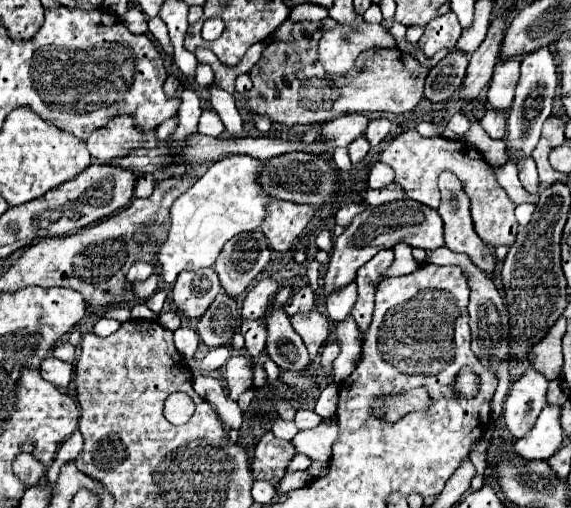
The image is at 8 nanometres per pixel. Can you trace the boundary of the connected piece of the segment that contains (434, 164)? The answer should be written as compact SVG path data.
M409 129L407 133L397 135L389 147L379 155L381 163L387 163L395 171L395 183L403 187L405 195L409 199L415 199L427 207L437 209L441 201L441 193L437 189L437 175L445 169L453 171L461 183L463 189L471 201L471 219L477 235L487 245L511 245L517 235L517 219L513 215L515 203L509 199L507 191L497 183L491 165L485 163L485 159L475 151L475 147L445 139L445 137L421 137L415 129Z

